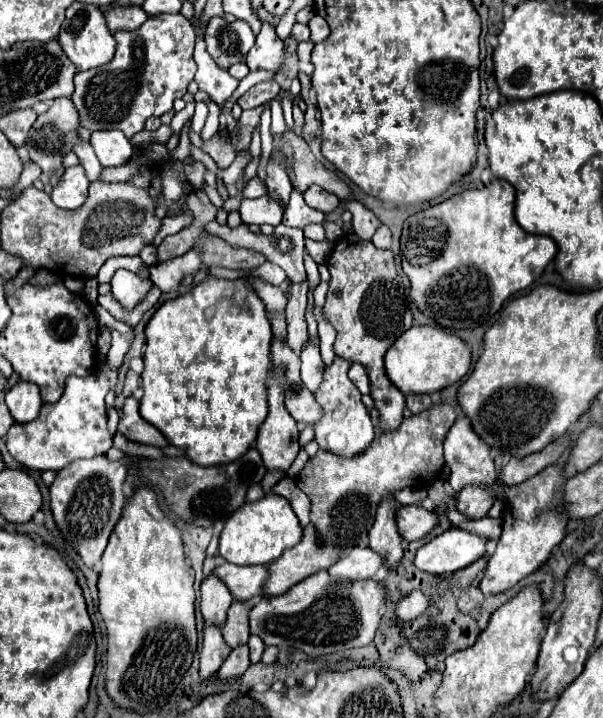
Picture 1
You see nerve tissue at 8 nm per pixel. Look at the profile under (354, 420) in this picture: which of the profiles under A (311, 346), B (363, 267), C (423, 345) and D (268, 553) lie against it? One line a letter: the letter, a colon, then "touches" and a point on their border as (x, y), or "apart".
A: touches (322, 379)
B: touches (344, 357)
C: apart
D: apart

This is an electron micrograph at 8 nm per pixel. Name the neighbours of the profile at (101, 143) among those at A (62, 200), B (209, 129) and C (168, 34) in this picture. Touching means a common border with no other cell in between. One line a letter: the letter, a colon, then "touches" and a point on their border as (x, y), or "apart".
A: apart
B: apart
C: touches (113, 129)

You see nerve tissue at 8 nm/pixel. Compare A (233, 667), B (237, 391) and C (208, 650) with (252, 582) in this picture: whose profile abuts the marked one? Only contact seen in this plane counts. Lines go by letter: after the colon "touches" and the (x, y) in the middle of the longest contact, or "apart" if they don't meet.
A: apart
B: apart
C: apart

